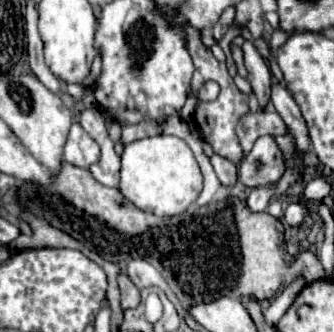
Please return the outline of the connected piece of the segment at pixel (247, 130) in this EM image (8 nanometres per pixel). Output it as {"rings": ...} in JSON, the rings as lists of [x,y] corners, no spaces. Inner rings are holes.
{"rings":[[[257,110],[257,112],[247,112],[239,124],[237,124],[237,136],[239,136],[239,144],[243,148],[245,154],[251,152],[253,142],[263,136],[263,134],[285,134],[287,126],[283,124],[281,116],[275,110]]]}

